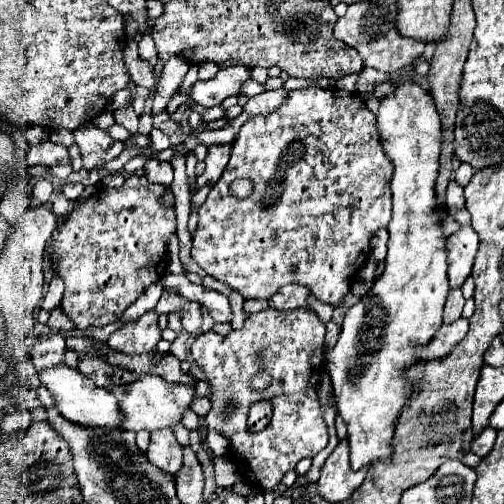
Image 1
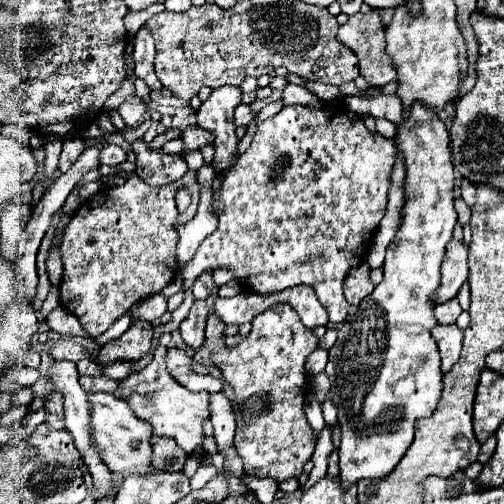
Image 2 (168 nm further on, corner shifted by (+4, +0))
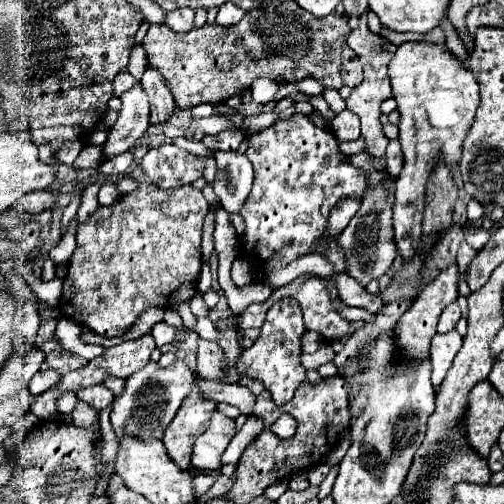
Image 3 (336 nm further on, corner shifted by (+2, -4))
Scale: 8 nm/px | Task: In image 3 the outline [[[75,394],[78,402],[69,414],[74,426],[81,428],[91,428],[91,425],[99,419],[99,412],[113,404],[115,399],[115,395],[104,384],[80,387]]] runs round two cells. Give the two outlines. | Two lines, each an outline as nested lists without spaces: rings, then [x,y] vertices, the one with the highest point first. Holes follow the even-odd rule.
[[[104,384],[80,387],[79,390],[75,391],[75,394],[78,400],[88,403],[88,406],[93,407],[98,412],[113,404],[115,399],[115,395]]]
[[[78,400],[76,407],[69,414],[74,426],[81,428],[91,428],[91,425],[99,419],[98,410],[94,410],[93,407],[88,406],[88,403],[81,402],[81,400]]]

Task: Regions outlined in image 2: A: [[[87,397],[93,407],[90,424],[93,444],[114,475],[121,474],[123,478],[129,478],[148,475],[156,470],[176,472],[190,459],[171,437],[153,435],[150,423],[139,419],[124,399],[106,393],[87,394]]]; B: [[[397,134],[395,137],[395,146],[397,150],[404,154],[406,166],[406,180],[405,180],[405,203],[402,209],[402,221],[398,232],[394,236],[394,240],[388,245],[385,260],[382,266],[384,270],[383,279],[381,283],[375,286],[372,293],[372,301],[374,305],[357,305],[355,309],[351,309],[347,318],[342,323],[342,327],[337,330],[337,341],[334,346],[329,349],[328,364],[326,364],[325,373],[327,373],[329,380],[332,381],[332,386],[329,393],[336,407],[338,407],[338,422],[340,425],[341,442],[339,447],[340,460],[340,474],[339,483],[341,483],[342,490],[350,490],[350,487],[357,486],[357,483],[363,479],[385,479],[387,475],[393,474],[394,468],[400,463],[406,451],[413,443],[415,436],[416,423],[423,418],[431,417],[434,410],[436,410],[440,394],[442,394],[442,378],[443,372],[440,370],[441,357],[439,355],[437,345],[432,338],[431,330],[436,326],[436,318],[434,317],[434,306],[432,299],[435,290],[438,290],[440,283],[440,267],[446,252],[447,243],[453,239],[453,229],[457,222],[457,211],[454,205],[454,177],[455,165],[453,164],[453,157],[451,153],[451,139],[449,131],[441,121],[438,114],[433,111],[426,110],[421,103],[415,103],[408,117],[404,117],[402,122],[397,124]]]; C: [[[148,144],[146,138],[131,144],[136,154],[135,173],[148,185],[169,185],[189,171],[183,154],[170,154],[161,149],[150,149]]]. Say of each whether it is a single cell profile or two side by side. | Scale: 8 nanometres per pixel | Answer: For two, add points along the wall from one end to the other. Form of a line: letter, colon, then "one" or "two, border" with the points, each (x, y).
A: two, border (153, 435), (150, 438), (150, 445), (152, 465), (156, 469)
B: one
C: one

